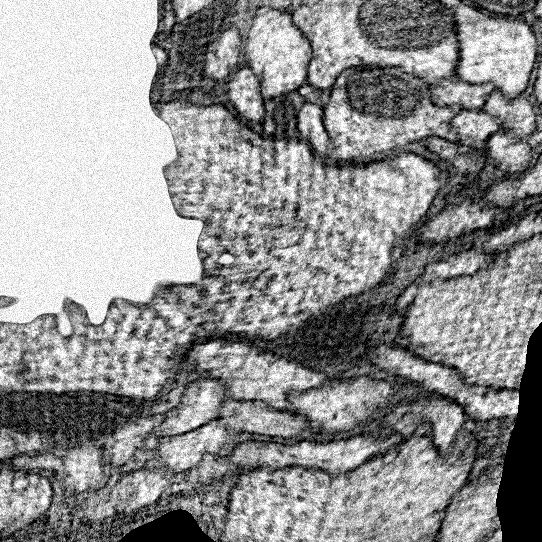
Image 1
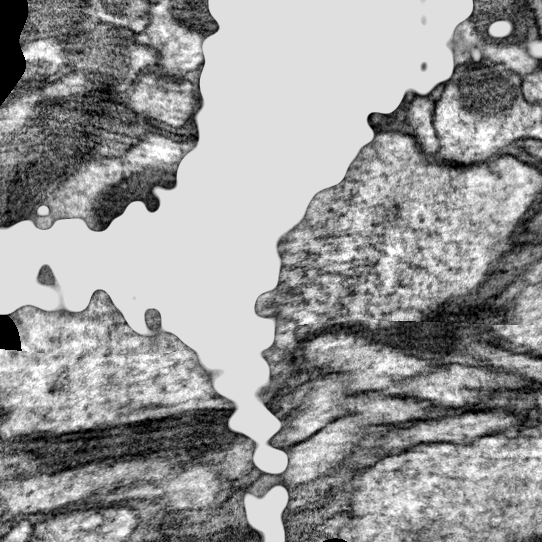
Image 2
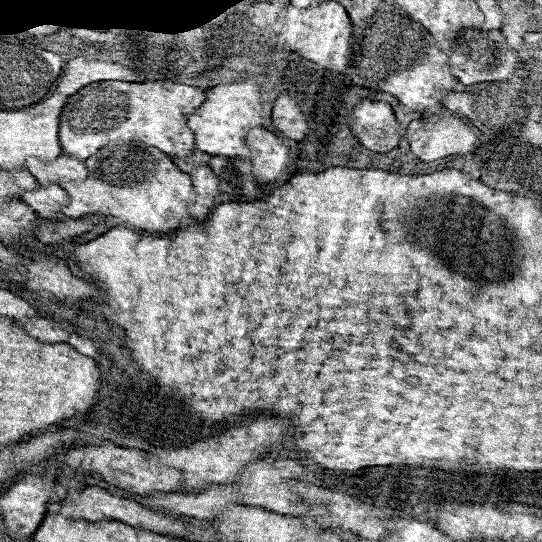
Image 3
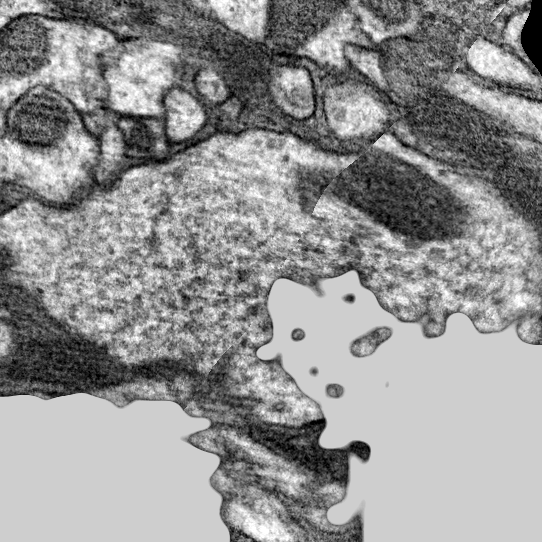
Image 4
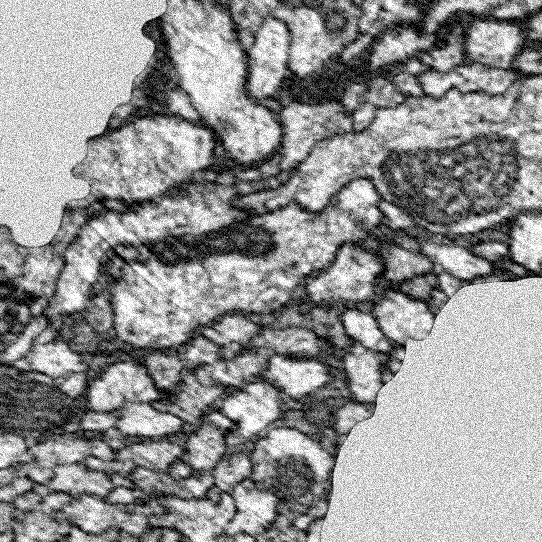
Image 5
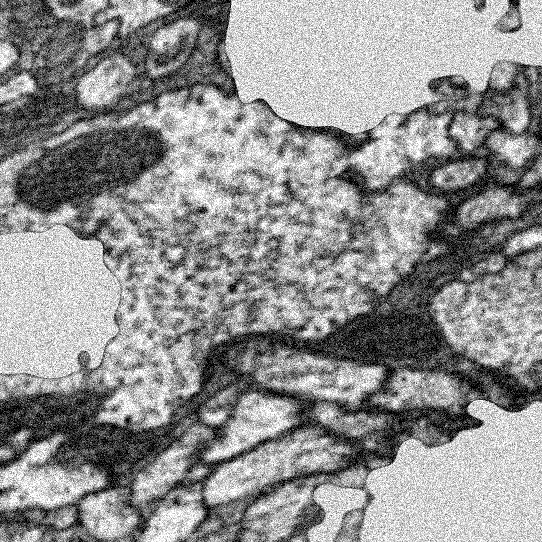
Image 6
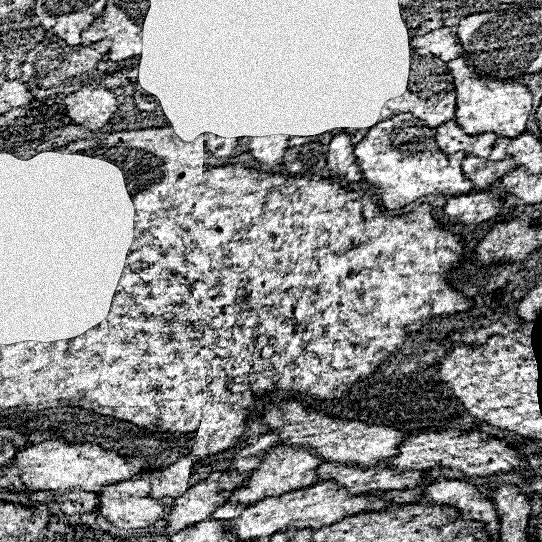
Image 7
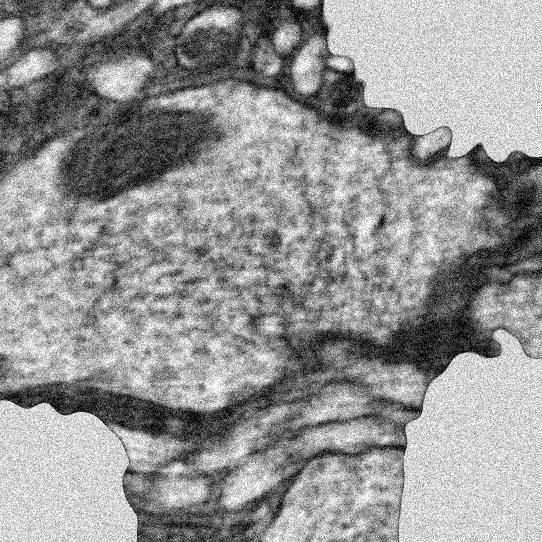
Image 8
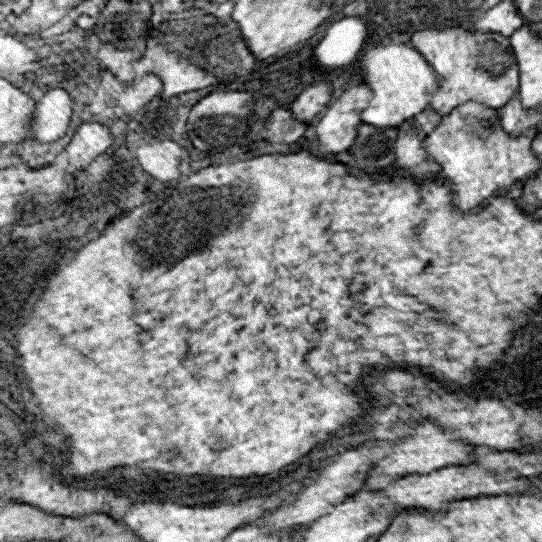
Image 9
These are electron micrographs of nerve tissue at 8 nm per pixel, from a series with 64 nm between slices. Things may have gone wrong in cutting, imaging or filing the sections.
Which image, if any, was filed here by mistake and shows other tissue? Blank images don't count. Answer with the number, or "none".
5

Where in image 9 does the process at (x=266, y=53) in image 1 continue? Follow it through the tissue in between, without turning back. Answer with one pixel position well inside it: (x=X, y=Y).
(x=404, y=85)

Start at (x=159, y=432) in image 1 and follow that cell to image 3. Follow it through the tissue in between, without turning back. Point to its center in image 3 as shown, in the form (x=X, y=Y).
(x=258, y=482)

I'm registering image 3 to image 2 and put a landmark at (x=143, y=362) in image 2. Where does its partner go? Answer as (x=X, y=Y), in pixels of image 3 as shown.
(x=458, y=416)

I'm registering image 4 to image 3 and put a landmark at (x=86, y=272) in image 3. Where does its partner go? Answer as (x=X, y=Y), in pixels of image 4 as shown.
(x=0, y=243)

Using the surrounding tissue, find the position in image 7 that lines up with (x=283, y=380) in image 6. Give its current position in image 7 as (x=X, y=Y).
(x=288, y=440)

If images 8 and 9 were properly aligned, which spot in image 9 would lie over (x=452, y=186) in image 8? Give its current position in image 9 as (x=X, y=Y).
(x=505, y=235)

